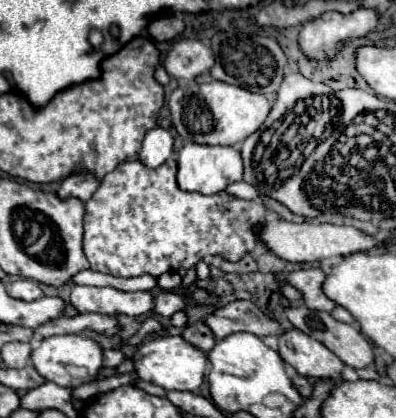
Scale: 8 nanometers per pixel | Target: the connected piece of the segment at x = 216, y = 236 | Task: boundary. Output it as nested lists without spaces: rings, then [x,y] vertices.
[[[167,159],[157,169],[149,169],[141,161],[123,161],[115,171],[111,171],[111,175],[103,177],[99,189],[85,203],[83,249],[93,271],[119,277],[137,277],[143,273],[159,277],[167,271],[177,271],[179,267],[191,269],[199,259],[207,255],[219,255],[227,261],[239,261],[253,249],[263,245],[255,231],[257,225],[265,225],[267,221],[267,209],[261,201],[235,199],[225,191],[215,195],[179,191],[179,185],[175,185],[175,171],[175,159]]]

